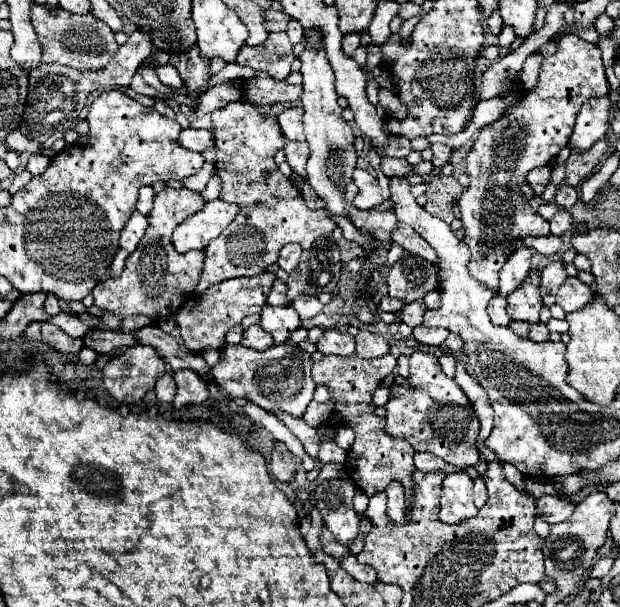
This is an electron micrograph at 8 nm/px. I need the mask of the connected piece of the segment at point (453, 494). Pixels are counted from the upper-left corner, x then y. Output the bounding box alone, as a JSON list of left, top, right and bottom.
[439,472,477,524]

